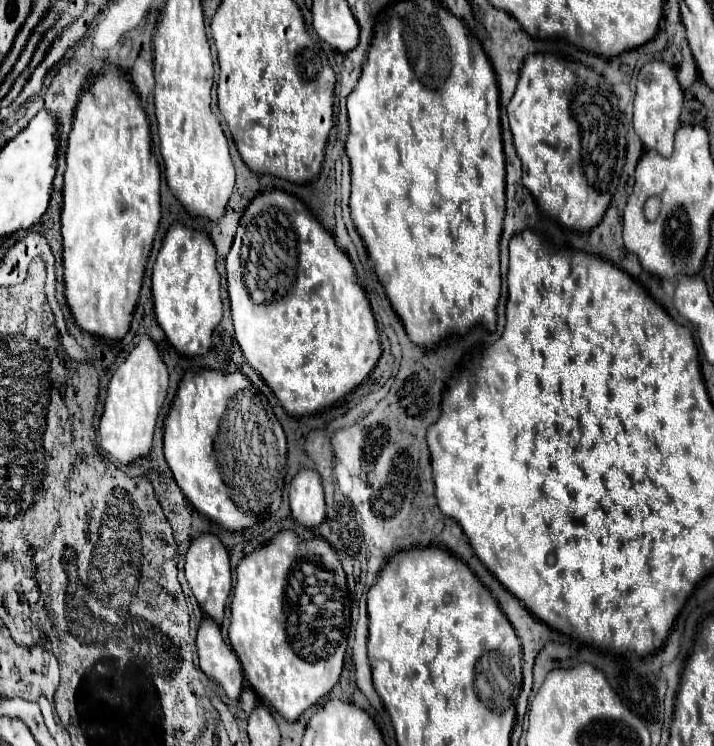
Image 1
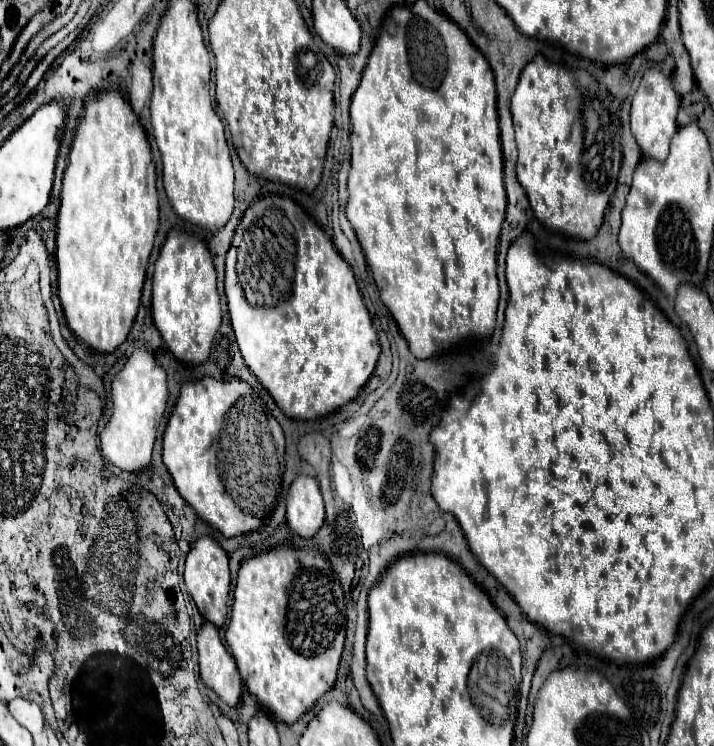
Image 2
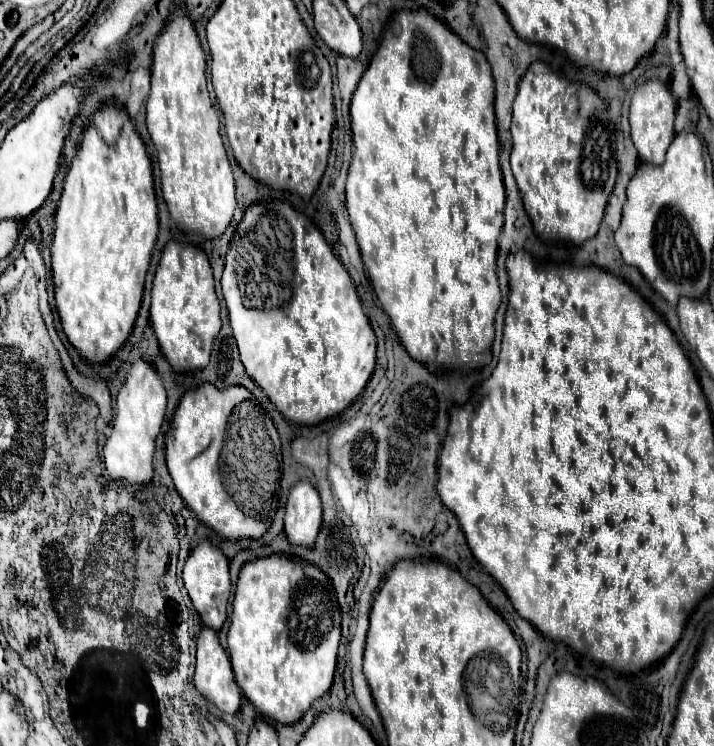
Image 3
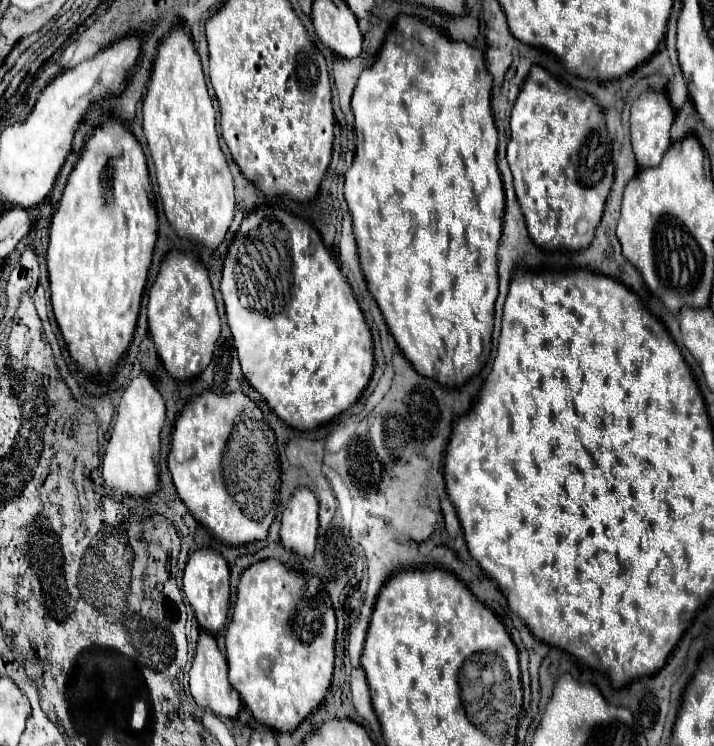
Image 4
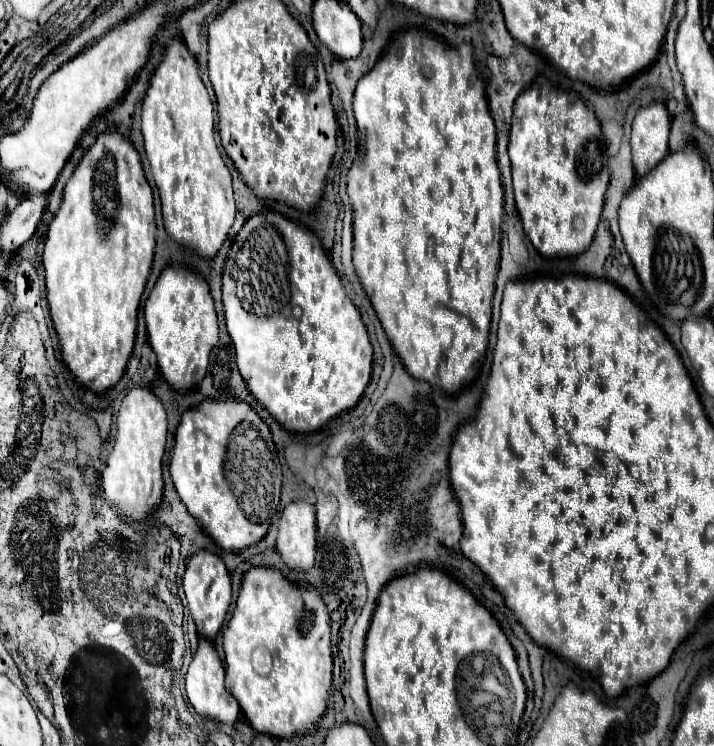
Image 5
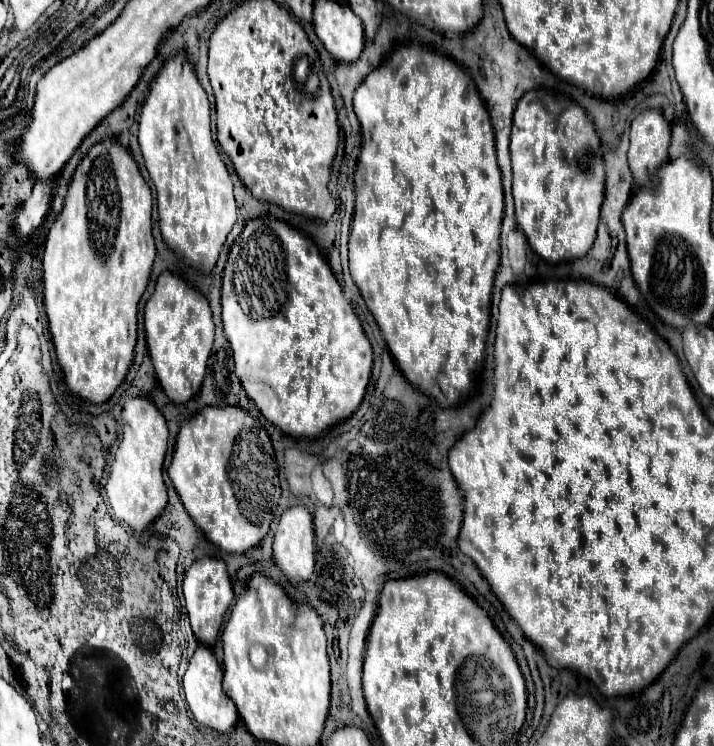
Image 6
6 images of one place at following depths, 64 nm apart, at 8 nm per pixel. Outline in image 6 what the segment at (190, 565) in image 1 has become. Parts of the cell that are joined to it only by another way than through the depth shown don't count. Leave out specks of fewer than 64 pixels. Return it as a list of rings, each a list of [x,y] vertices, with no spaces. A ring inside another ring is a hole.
[[[202,558],[198,562],[194,562],[184,576],[184,600],[186,600],[186,612],[192,624],[192,632],[198,638],[200,644],[204,646],[214,646],[220,626],[222,626],[222,618],[224,612],[228,610],[234,594],[232,594],[232,584],[230,584],[230,576],[226,572],[226,564],[222,560],[216,558]]]

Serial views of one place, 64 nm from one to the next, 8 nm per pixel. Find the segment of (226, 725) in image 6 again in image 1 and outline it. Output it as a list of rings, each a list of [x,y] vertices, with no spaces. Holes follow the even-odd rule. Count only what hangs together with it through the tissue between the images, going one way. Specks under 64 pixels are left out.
[[[204,618],[204,622],[200,624],[196,648],[200,658],[200,670],[210,680],[220,684],[230,700],[236,700],[242,692],[244,674],[238,658],[234,656],[234,650],[224,642],[220,626],[214,620]]]

